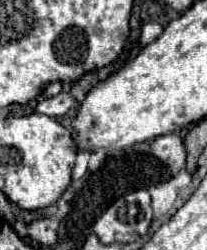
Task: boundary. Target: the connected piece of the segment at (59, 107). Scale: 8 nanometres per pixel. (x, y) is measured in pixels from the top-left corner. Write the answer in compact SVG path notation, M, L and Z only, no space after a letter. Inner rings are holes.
M61 91L61 93L55 95L55 97L49 97L49 99L39 101L37 113L49 115L49 117L63 117L71 107L75 107L75 103L77 103L77 99L75 99L71 93Z

